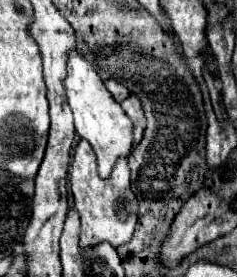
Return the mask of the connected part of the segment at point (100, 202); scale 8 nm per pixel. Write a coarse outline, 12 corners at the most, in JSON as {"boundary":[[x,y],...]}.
{"boundary":[[86,139],[72,157],[70,189],[82,247],[130,241],[138,203],[120,157],[102,179]]}

